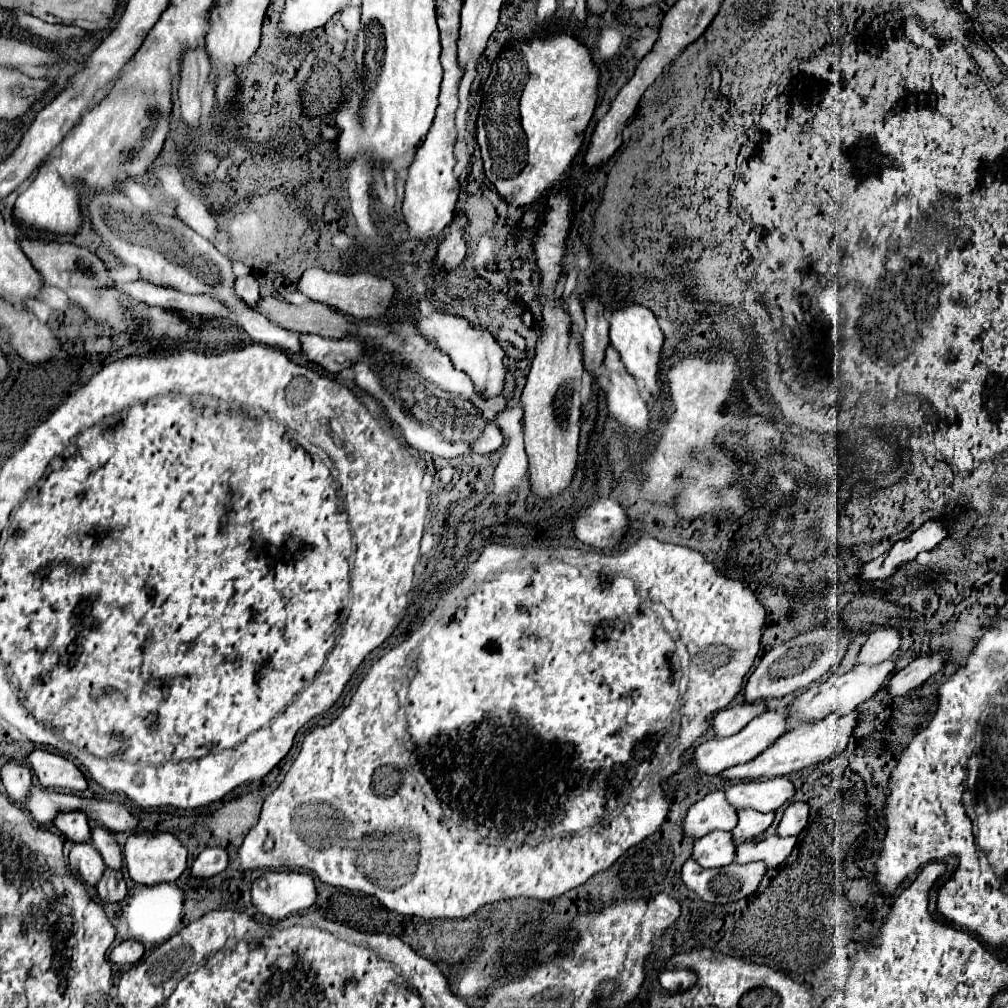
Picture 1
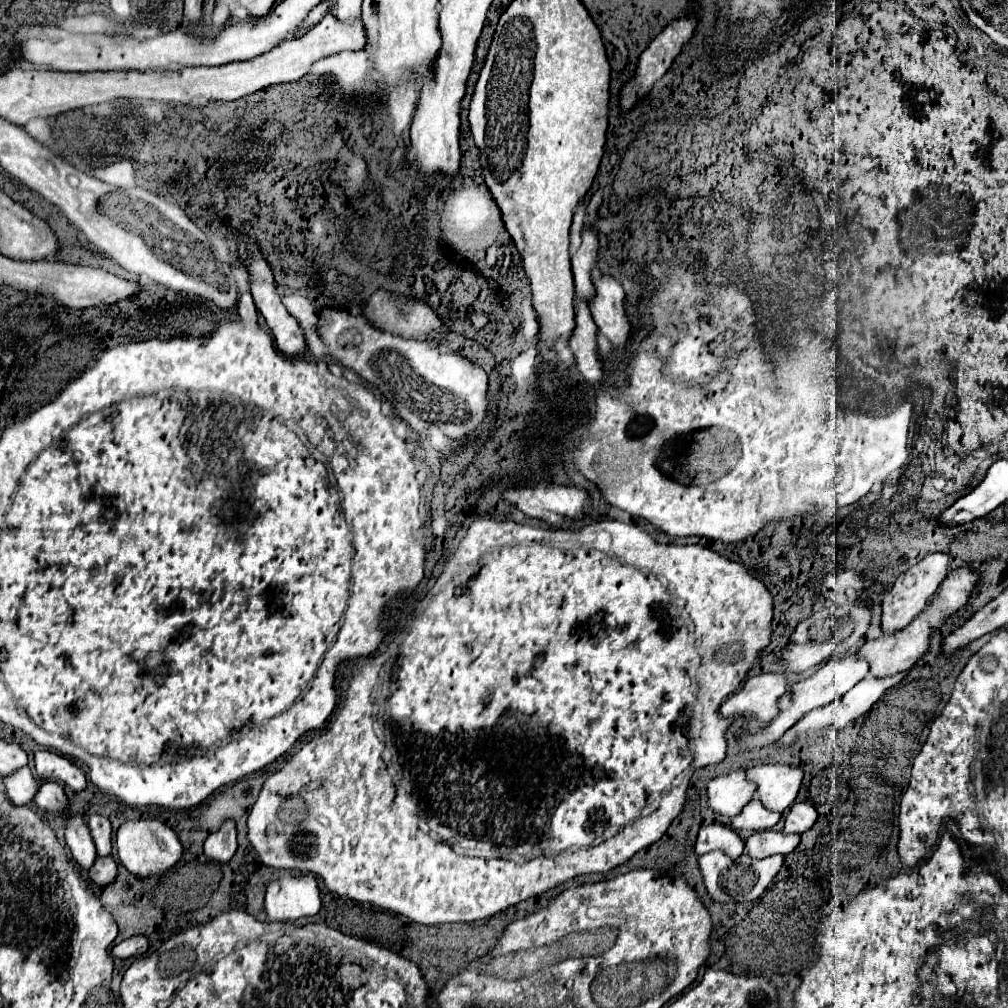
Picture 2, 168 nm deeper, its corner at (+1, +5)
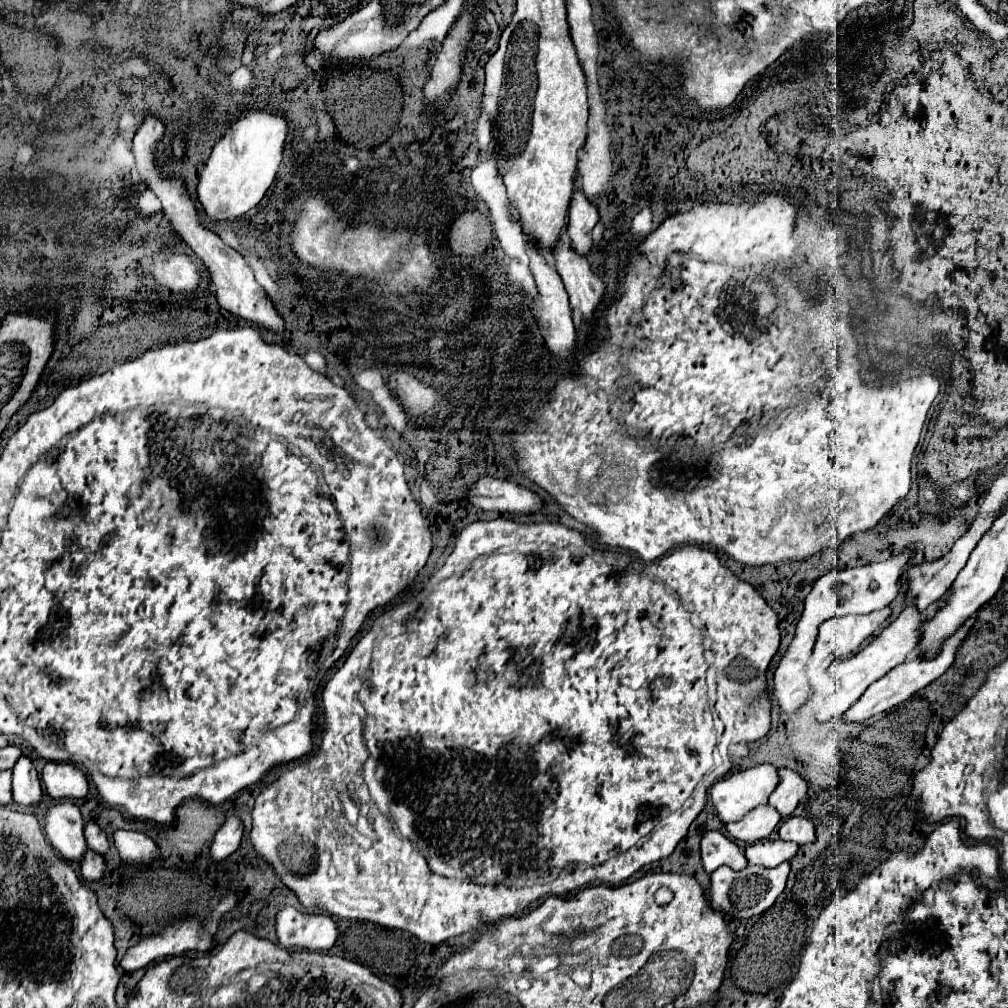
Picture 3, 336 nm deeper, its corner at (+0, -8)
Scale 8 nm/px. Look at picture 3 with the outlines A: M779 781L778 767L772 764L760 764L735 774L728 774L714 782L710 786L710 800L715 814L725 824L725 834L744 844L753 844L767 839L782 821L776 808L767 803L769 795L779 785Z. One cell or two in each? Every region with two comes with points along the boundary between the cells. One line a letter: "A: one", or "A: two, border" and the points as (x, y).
A: two, border (766, 802), (756, 805), (739, 819), (725, 824)

